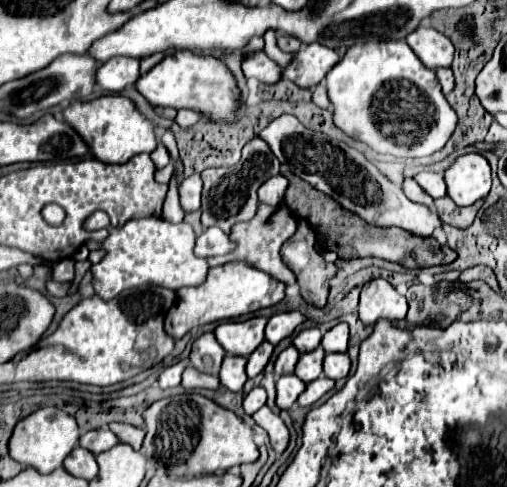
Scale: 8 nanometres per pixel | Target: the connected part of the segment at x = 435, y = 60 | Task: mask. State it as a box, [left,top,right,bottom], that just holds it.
[407,27,453,69]

